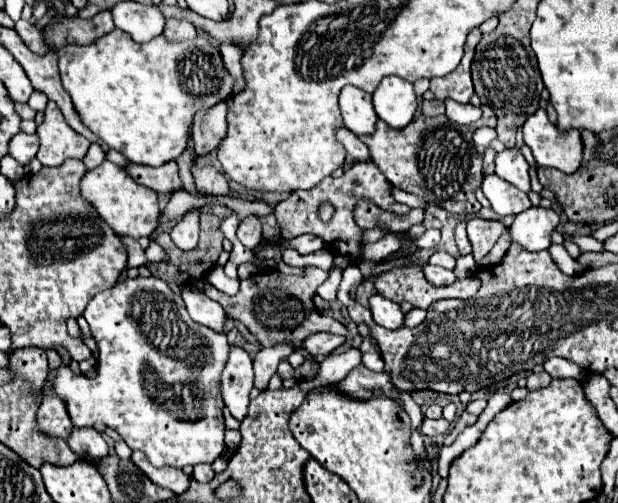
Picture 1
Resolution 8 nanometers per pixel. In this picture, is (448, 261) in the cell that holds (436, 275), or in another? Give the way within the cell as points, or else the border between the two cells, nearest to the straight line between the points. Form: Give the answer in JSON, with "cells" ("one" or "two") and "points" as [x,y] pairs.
{"cells":"two","points":[[428,264],[454,270]]}

